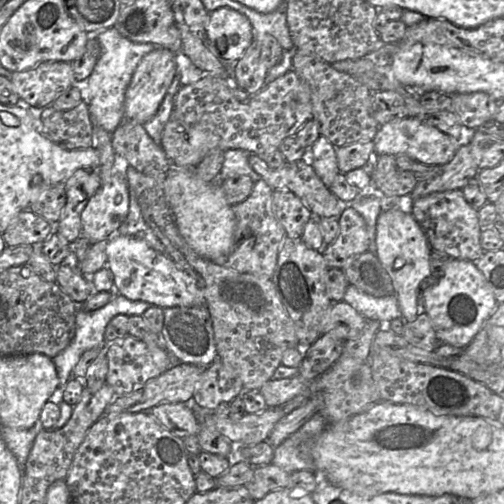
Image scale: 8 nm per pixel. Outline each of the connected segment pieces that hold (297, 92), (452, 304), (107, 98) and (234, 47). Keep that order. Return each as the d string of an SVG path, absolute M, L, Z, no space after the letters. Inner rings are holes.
M291 69L281 77L267 83L249 101L238 101L232 94L230 76L205 75L197 82L183 85L178 89L173 103L173 109L162 132L160 146L164 150L172 167L193 169L212 149L241 149L254 153L261 159L278 149L280 143L287 137L294 136L304 123L313 118L311 91Z
M451 259L439 282L424 292L425 314L431 321L437 341L462 349L474 340L498 305L484 275L474 262L468 260Z
M115 26L96 36L101 46L101 55L84 84L84 100L88 106L91 122L112 134L122 123L126 89L140 60L157 45L135 43L122 36Z
M221 7L209 13L206 36L216 58L237 62L253 40L253 28L245 15Z

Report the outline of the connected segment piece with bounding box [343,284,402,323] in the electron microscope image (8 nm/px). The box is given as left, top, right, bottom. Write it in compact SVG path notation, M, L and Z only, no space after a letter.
M349 284L343 301L351 305L367 320L377 320L384 323L402 317L395 295L377 298Z

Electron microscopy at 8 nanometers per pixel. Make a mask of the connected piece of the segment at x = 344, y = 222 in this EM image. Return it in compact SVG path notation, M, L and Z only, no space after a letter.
M346 207L340 218L336 239L322 248L322 255L332 268L345 268L355 257L369 250L370 240L364 218Z

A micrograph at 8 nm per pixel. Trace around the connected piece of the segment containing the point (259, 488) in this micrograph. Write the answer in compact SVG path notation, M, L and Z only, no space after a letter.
M273 464L258 466L245 486L256 501L277 489L289 489L290 474Z

